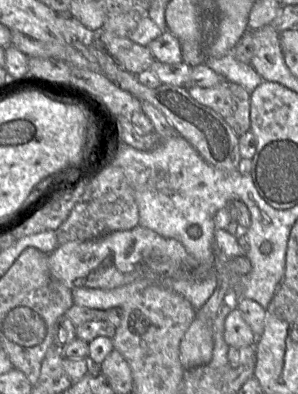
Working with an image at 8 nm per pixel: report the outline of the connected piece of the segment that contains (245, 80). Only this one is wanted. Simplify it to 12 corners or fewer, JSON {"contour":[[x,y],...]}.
{"contour":[[232,53],[205,64],[252,93],[263,82]]}

